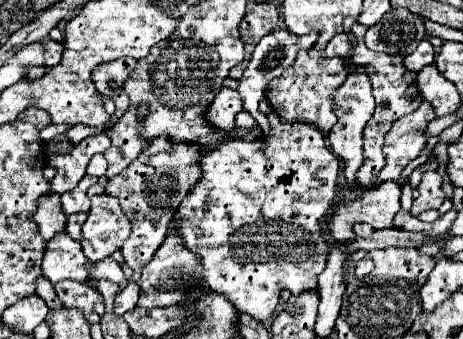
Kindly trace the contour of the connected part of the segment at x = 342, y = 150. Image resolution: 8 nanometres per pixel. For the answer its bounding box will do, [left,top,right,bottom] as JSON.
[328,72,374,186]

